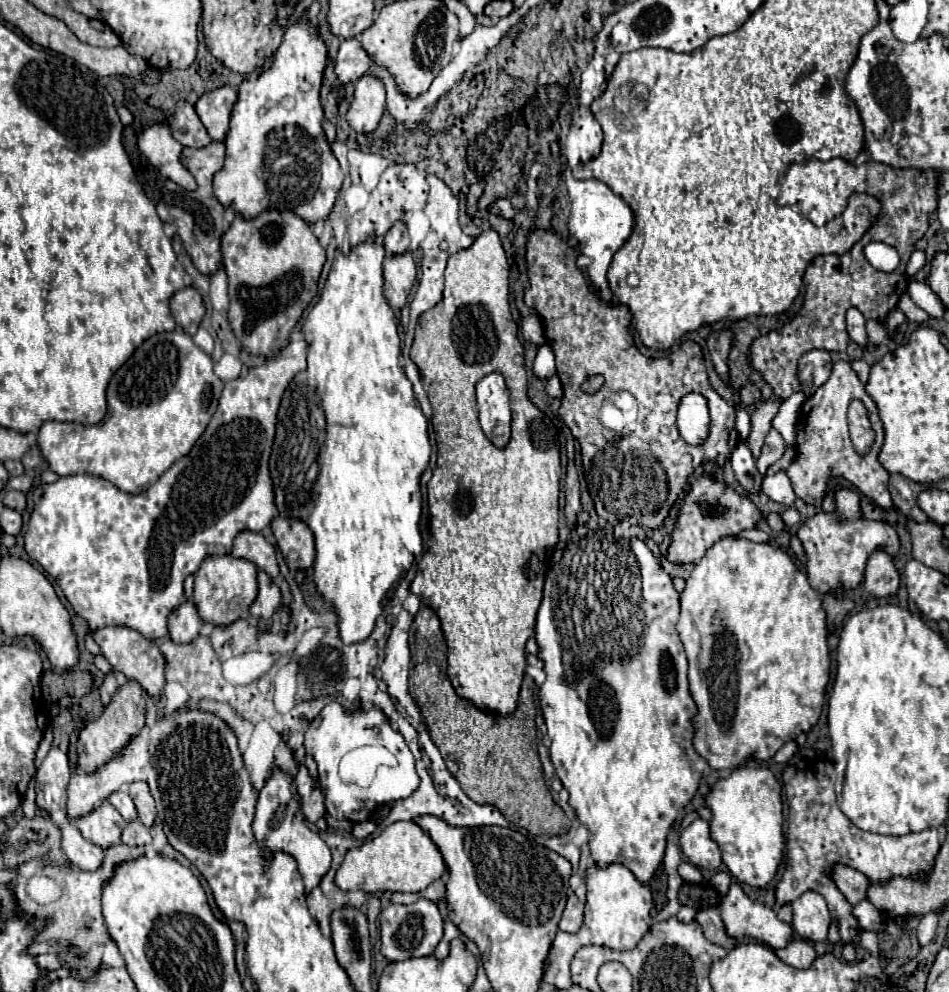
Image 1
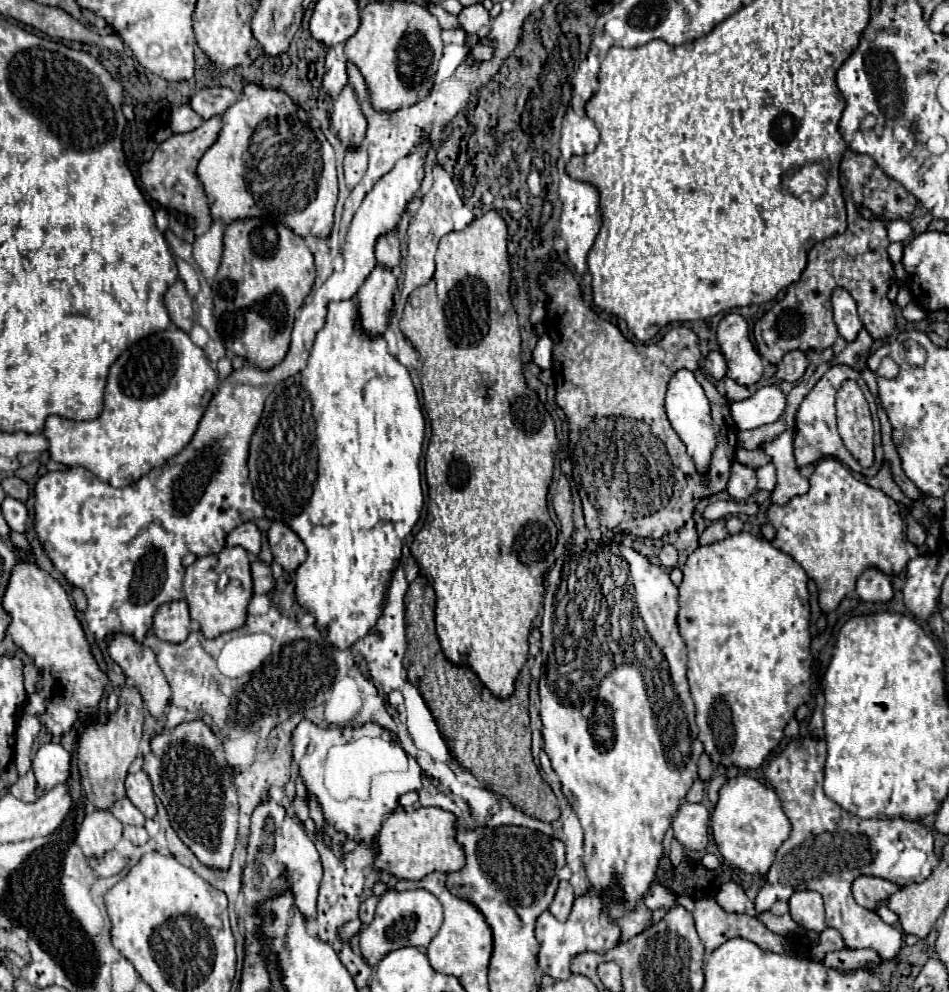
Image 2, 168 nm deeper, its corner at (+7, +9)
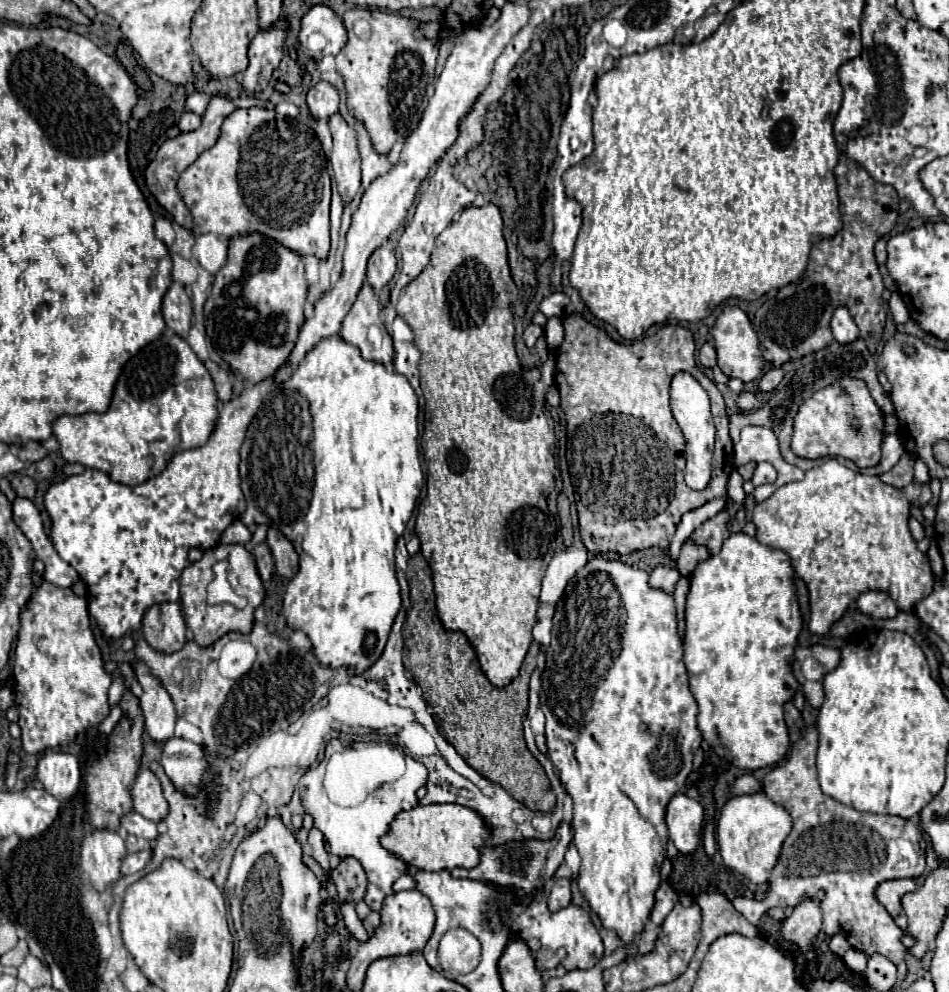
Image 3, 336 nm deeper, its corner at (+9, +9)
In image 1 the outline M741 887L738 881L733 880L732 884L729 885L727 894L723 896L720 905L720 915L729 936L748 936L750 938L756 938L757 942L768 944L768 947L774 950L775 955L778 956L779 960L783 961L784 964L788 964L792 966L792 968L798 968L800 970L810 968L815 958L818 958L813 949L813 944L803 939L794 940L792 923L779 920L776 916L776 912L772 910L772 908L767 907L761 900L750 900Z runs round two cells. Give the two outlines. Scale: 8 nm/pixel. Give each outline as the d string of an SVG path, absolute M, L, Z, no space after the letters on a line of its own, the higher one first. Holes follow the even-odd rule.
M733 880L732 884L729 885L727 894L723 896L720 905L720 915L729 936L748 936L750 938L756 938L757 942L772 946L773 949L785 948L794 939L792 923L779 920L776 912L772 908L767 907L761 900L750 900L741 887L738 881Z
M793 939L790 944L785 946L785 948L773 949L772 946L768 947L771 948L771 950L774 950L775 955L778 956L779 960L783 961L784 964L788 964L789 966L792 966L792 968L798 968L800 970L806 970L807 968L810 968L810 966L813 965L815 958L818 958L815 950L813 949L813 944L806 942L803 939Z

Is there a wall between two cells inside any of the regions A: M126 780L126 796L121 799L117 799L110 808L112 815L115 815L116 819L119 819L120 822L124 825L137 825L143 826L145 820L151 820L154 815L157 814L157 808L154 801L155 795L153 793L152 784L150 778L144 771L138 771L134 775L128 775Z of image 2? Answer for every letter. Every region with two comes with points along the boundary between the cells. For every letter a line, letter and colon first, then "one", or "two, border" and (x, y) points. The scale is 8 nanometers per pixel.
A: two, border (124, 796), (141, 812), (145, 819)

